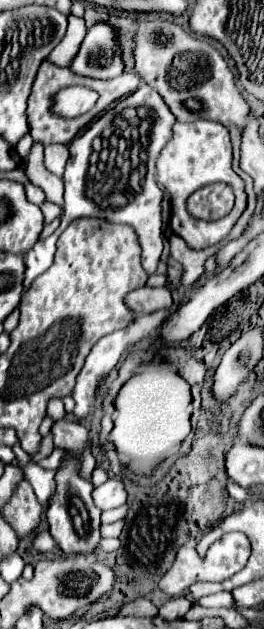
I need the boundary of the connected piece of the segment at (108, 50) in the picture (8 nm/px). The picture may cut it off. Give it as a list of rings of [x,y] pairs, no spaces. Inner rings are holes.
[[[96,24],[88,30],[78,56],[70,68],[80,76],[114,78],[122,74],[122,60],[116,44],[116,34],[108,24]]]

